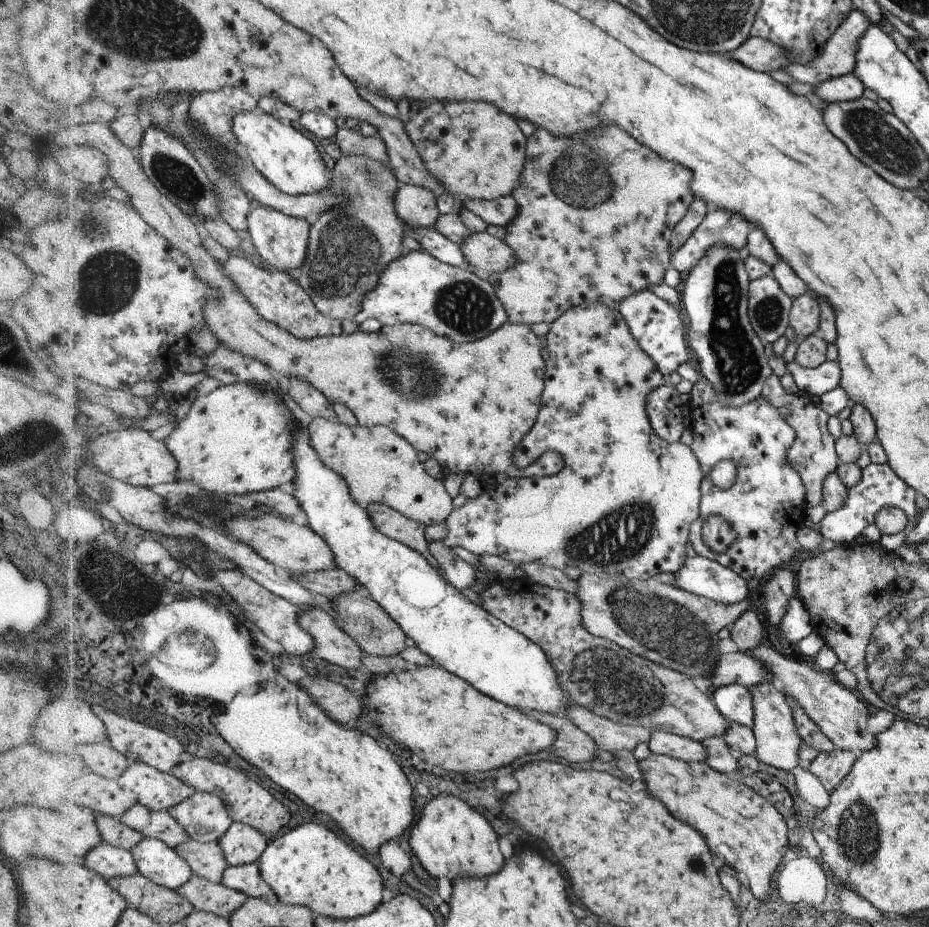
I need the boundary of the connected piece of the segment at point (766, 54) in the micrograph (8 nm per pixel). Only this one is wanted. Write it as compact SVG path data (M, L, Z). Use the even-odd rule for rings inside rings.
M750 36L730 56L752 70L763 73L784 69L790 64L788 55L779 44L760 37Z

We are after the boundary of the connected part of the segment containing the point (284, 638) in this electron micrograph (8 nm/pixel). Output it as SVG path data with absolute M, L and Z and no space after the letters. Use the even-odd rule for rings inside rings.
M240 568L216 571L212 573L211 579L215 579L223 586L225 596L233 601L237 610L242 610L247 614L256 629L260 629L268 638L282 644L286 652L296 656L314 650L314 636L302 628L299 621L299 616L307 611L306 608L290 599L274 594Z

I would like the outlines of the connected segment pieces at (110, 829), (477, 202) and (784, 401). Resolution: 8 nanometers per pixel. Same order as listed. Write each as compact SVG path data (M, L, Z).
M99 815L97 819L103 840L114 846L132 851L146 838L145 834L128 826L121 818Z
M511 194L490 201L463 196L461 202L462 207L466 207L470 212L474 212L486 224L497 227L505 227L507 224L510 224L517 215L518 210L516 201Z
M777 375L770 376L761 394L769 403L773 404L780 411L780 414L787 419L788 424L796 431L796 440L790 446L785 458L791 467L801 475L801 481L805 487L805 502L807 506L815 507L822 502L822 488L826 486L829 474L834 473L838 464L837 450L834 450L834 440L826 428L829 414L824 408L818 406L816 400L804 393L796 391L789 393L784 391Z

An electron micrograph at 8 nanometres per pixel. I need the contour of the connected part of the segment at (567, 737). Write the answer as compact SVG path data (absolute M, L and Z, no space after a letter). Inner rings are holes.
M526 710L525 714L553 727L557 731L556 741L553 742L550 750L556 756L568 760L568 762L588 762L596 759L595 752L598 749L594 740L585 732L582 732L573 722L570 722L563 714L547 713L542 711Z

